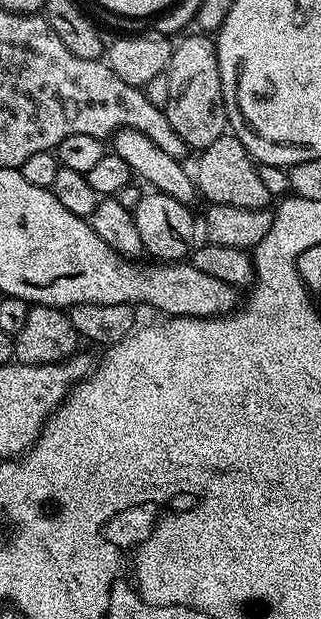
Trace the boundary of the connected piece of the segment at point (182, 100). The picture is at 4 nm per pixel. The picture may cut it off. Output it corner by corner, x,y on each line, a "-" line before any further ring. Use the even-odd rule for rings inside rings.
187,34
182,37
187,39
179,38
179,43
173,44
170,63
164,72
168,77
168,105
164,110
172,129
180,133
187,148
201,149
212,145
216,137
227,134
228,124
220,81
217,42
209,34
193,34

